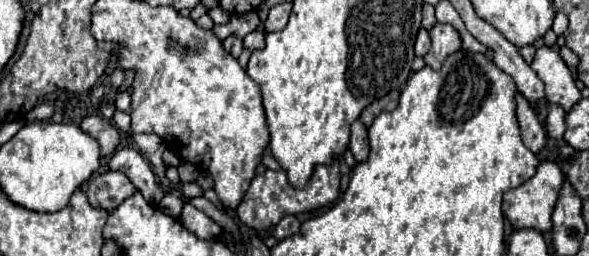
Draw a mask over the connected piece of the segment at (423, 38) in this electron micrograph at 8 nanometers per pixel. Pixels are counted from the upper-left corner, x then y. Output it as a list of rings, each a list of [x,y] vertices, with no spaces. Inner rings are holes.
[[[420,28],[418,36],[416,36],[414,50],[416,50],[416,56],[424,56],[424,54],[430,50],[430,34],[428,34],[428,30]]]

